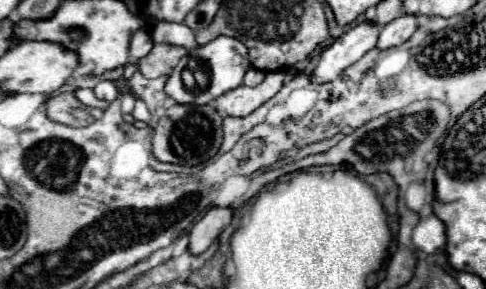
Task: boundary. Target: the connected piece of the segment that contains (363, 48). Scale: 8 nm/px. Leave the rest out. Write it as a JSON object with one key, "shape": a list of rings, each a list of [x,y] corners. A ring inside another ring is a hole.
{"shape":[[[364,20],[358,26],[350,28],[346,34],[336,38],[332,46],[322,54],[318,68],[312,72],[316,82],[330,82],[338,78],[348,66],[352,66],[356,60],[360,60],[366,52],[376,48],[378,36],[382,26]]]}

